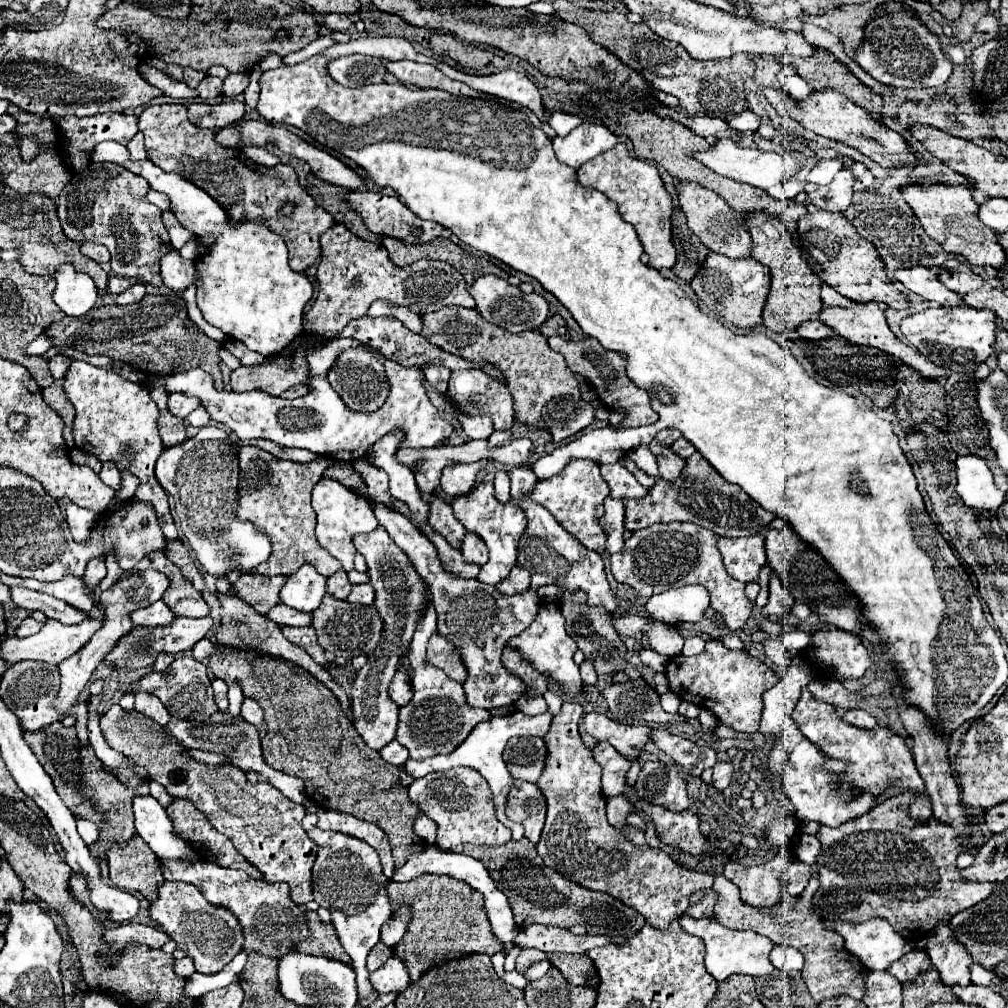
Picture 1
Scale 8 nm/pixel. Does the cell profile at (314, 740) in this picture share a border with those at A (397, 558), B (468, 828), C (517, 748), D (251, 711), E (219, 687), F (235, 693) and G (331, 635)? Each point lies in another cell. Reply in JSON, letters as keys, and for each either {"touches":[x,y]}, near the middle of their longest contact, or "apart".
{"A":{"touches":[359,734]},"B":{"touches":[412,801]},"C":"apart","D":{"touches":[260,707]},"E":{"touches":[222,680]},"F":{"touches":[240,687]},"G":"apart"}

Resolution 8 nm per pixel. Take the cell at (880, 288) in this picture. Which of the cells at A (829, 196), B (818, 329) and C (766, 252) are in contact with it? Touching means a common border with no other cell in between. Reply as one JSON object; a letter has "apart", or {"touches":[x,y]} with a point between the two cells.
{"A":{"touches":[831,210]},"B":"apart","C":{"touches":[816,273]}}

